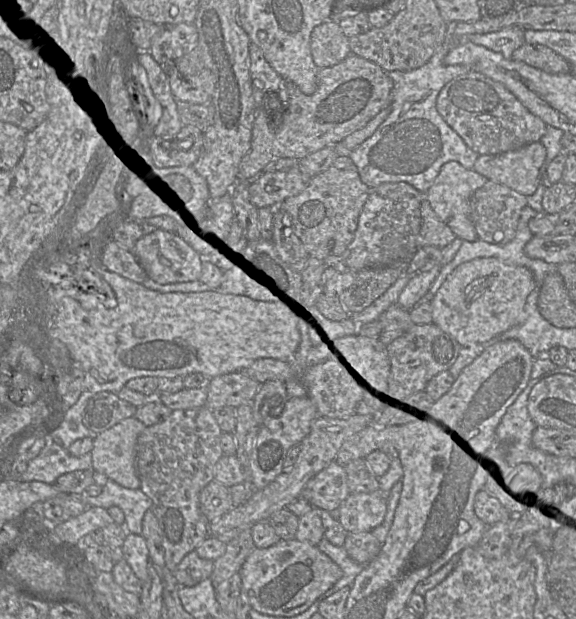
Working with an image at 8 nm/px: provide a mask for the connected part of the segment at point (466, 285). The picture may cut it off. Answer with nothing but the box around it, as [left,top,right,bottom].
[431,257,534,346]

